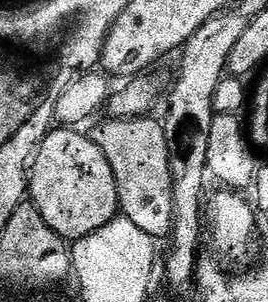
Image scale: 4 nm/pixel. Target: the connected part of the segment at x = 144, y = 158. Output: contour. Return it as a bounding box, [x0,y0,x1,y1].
[92,117,174,240]

